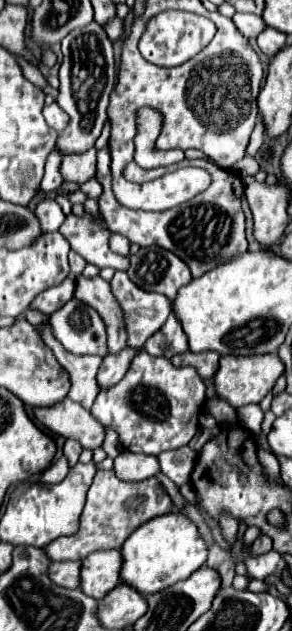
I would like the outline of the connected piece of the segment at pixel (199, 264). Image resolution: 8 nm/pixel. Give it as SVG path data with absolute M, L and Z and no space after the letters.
M103 148L97 152L97 180L103 186L103 194L99 198L99 210L107 222L107 228L111 232L129 238L129 242L135 242L139 246L159 244L161 248L171 250L191 268L191 274L199 278L205 272L217 268L219 264L225 264L235 256L243 254L247 250L247 236L245 236L245 214L241 210L241 196L243 196L241 178L229 170L219 170L203 160L193 160L191 166L205 168L211 174L211 186L205 192L167 212L133 212L117 204L111 192L109 150Z

